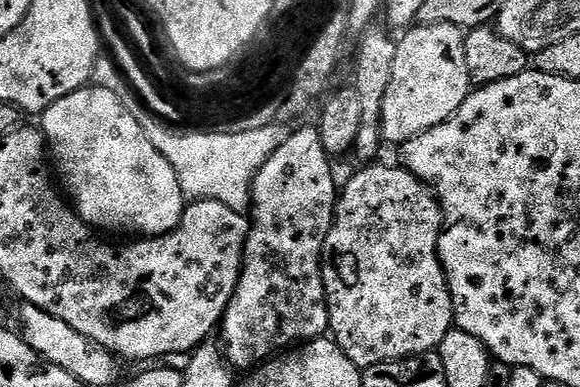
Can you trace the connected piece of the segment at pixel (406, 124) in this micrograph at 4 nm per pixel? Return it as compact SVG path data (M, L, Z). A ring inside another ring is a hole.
M448 23L437 25L415 25L406 32L404 39L397 42L397 58L393 60L393 78L389 81L389 89L385 89L385 105L381 105L381 129L383 138L388 144L402 145L413 137L433 129L444 123L471 94L473 84L469 77L469 65L465 65L464 28Z

